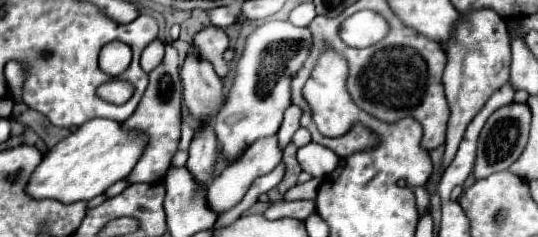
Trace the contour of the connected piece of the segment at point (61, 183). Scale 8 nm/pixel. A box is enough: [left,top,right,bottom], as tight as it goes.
[24,119,146,203]

